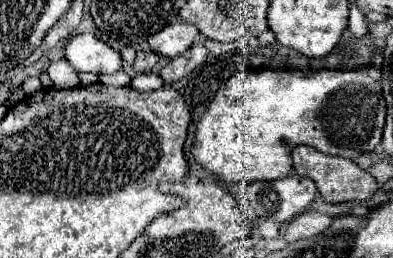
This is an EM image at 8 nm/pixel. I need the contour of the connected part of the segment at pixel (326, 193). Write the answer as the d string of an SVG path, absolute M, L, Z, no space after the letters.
M299 144L293 150L293 168L299 176L309 176L311 180L315 180L319 194L329 204L339 204L339 202L349 202L349 200L367 200L377 190L375 178L369 172L365 172L363 168L359 168L353 160L323 154L307 144Z

